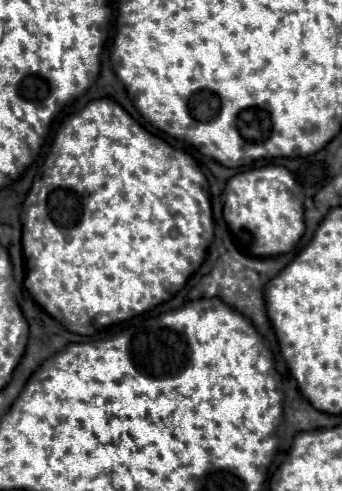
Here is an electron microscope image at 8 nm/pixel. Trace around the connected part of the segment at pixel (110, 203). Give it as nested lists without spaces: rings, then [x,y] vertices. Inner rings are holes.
[[[101,98],[89,102],[81,112],[69,115],[64,119],[45,163],[36,174],[33,185],[24,201],[21,214],[22,246],[27,260],[27,277],[25,288],[35,298],[39,306],[45,308],[57,322],[61,322],[67,330],[83,336],[95,334],[99,328],[109,324],[125,322],[133,316],[139,316],[157,304],[165,302],[173,292],[185,286],[187,278],[203,264],[211,238],[214,237],[214,221],[209,198],[207,179],[197,162],[183,150],[173,148],[159,136],[147,132],[139,122],[135,122],[115,100]]]

